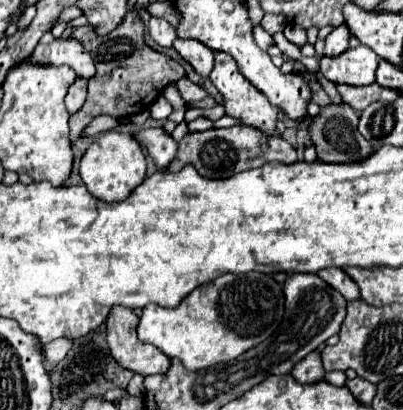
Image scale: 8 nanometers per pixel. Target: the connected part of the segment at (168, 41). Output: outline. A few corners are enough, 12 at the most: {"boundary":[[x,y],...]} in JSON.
{"boundary":[[152,16],[150,36],[164,48],[176,40],[174,26]]}

